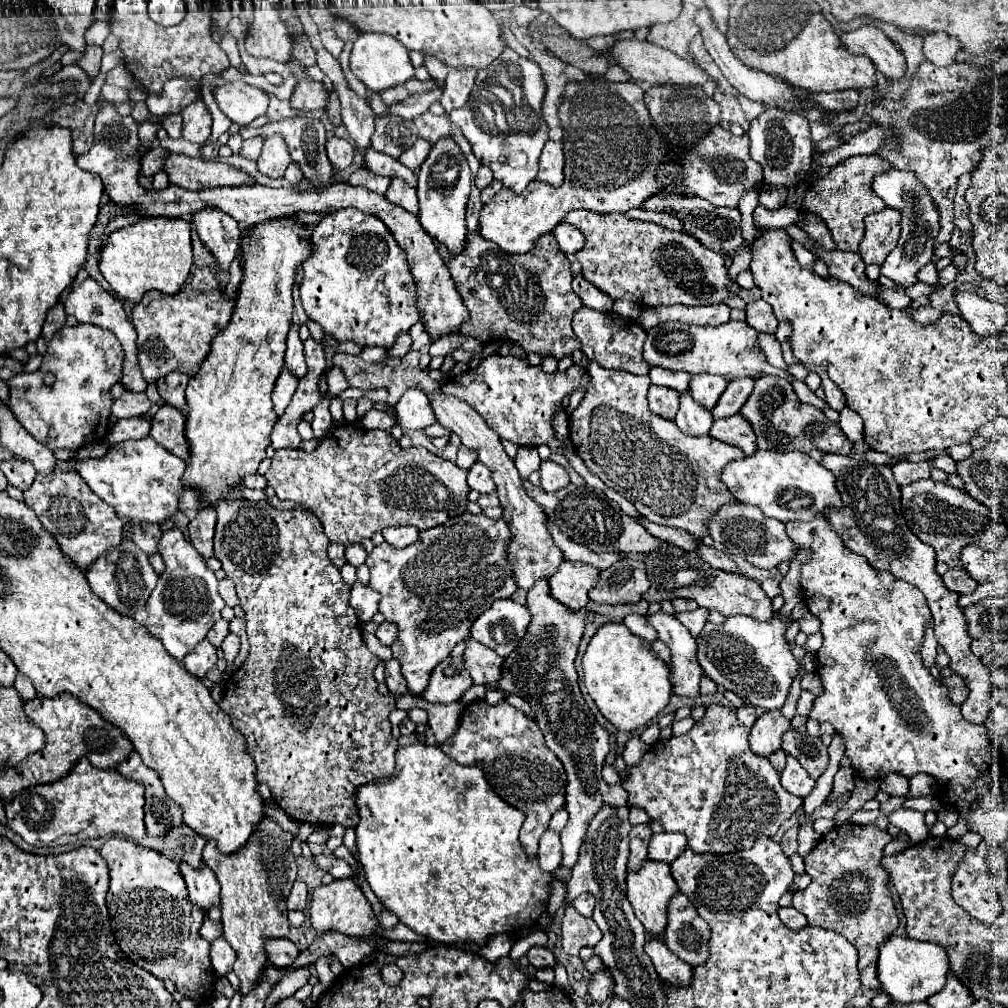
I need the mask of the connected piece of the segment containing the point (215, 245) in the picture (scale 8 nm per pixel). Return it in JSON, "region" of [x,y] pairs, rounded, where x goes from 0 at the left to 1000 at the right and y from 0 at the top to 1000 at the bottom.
{"region":[[[202,206],[200,210],[192,210],[190,220],[204,246],[216,256],[220,268],[226,268],[226,262],[232,258],[238,244],[236,220],[228,218],[228,214],[224,214],[218,206]]]}

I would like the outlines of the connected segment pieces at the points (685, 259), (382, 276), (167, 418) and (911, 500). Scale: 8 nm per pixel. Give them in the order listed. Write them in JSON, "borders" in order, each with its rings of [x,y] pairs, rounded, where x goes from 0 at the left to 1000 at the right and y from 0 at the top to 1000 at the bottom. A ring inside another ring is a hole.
{"borders":[[[[567,208],[562,212],[560,218],[575,226],[581,234],[581,244],[571,252],[573,260],[577,260],[577,274],[609,298],[617,296],[647,306],[659,302],[694,304],[694,302],[714,302],[722,294],[730,294],[730,290],[734,288],[734,284],[720,274],[718,256],[698,246],[688,234],[681,230],[663,228],[649,220],[631,218],[621,212],[591,212],[583,208]]],[[[341,206],[321,214],[310,228],[310,252],[300,260],[302,274],[298,280],[298,296],[306,315],[313,317],[321,329],[329,331],[335,339],[351,337],[359,343],[391,341],[393,333],[407,327],[415,319],[415,306],[411,306],[411,278],[403,260],[403,252],[395,246],[391,234],[379,218],[373,214],[355,210],[353,206]]],[[[165,401],[151,413],[149,433],[173,452],[187,456],[187,438],[183,433],[183,421],[185,421],[183,411],[177,405]]],[[[913,476],[895,482],[895,506],[903,520],[903,526],[929,546],[931,558],[938,558],[942,563],[954,562],[952,548],[956,542],[970,540],[972,544],[984,548],[992,542],[992,534],[998,530],[998,522],[982,504],[964,496],[962,490],[937,478]]]]}

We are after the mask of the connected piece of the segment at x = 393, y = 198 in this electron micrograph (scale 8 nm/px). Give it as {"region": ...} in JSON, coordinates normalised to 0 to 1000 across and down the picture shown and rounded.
{"region":[[[390,176],[387,181],[387,188],[383,190],[383,198],[389,202],[395,202],[403,206],[409,212],[415,212],[415,196],[413,196],[413,187],[405,185],[399,177]]]}

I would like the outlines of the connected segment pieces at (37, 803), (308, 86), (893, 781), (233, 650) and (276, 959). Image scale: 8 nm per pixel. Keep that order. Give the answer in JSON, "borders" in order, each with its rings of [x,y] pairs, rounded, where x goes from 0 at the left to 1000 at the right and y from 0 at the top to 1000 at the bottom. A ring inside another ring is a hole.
{"borders":[[[[85,752],[71,762],[69,770],[22,784],[4,804],[10,823],[40,841],[73,837],[105,827],[121,827],[129,833],[139,833],[145,827],[141,778],[125,774],[117,764],[93,762]]],[[[300,77],[296,79],[292,91],[290,91],[290,97],[288,97],[288,103],[292,109],[315,109],[315,107],[321,107],[325,101],[325,89],[321,87],[319,81],[313,81],[313,79],[308,79],[308,77]]],[[[883,768],[873,774],[873,784],[879,786],[881,790],[897,792],[901,788],[901,772],[897,772],[893,768]]],[[[226,629],[224,631],[224,635],[220,637],[220,647],[222,647],[222,655],[224,655],[224,669],[230,669],[232,667],[232,653],[234,653],[234,649],[236,649],[236,645],[238,645],[238,633],[234,631],[234,629]]],[[[280,931],[280,933],[264,933],[264,944],[268,948],[268,954],[272,960],[286,960],[292,956],[292,952],[296,950],[298,942],[294,937],[290,937],[288,933]]]]}

